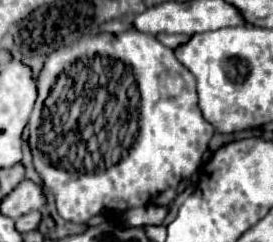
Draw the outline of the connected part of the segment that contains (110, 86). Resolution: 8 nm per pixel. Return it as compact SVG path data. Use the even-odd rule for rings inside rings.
M124 31L124 33L100 33L90 35L88 41L76 43L72 47L54 51L48 55L50 65L44 63L44 71L38 75L38 101L30 117L30 151L34 157L34 167L42 177L42 183L46 189L50 189L56 195L56 207L58 213L66 221L84 223L90 217L104 213L104 211L126 211L130 207L142 207L148 201L152 201L160 191L168 187L176 187L182 179L190 177L202 161L204 151L208 149L208 141L214 135L214 127L202 117L196 97L196 81L184 65L174 55L174 49L164 47L154 35L138 33L138 31ZM72 67L74 73L74 85L78 85L78 75L82 75L82 107L80 115L76 117L74 127L46 127L44 123L44 101L48 99L52 87L56 85L56 79L60 73ZM68 133L78 135L78 139L96 139L98 149L92 153L92 169L76 163L78 159L66 157L70 151L70 145L74 141L68 141Z

